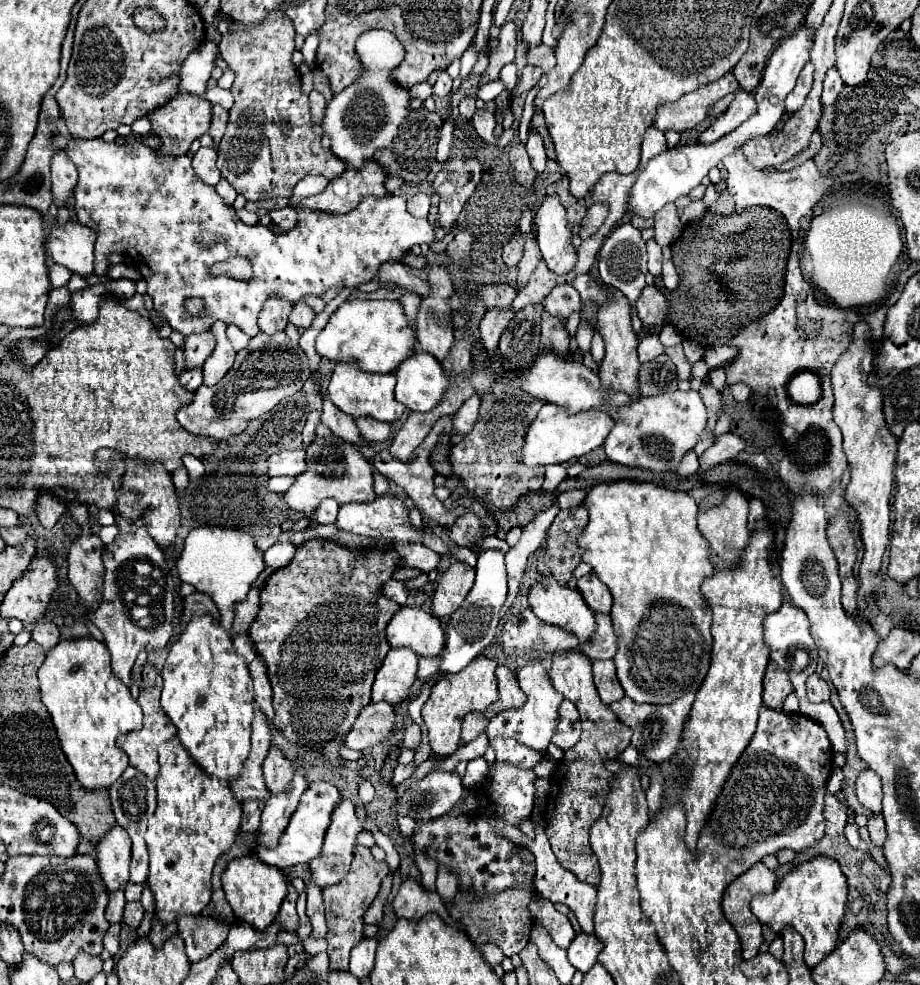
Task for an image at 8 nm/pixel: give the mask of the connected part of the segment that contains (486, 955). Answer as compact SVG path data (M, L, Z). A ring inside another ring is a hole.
M476 944L476 948L482 952L482 958L484 958L488 964L492 964L492 966L500 966L500 962L504 960L504 954L502 954L496 946L492 946L492 944L488 944L488 946L478 946L478 944Z

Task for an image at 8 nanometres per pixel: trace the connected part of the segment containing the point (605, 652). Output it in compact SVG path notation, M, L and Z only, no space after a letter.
M596 614L596 636L592 638L592 642L584 648L584 654L594 662L594 660L606 660L606 658L614 658L616 654L616 634L610 622L608 614Z

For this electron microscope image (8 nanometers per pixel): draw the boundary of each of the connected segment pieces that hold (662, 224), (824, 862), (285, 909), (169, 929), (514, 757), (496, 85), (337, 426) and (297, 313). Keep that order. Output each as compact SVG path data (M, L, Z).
M674 204L664 206L664 210L660 210L660 212L654 216L654 240L656 240L660 246L672 244L672 242L680 236L682 228L684 228L684 224L680 222Z
M818 856L792 870L784 880L778 882L772 894L754 896L750 908L752 914L762 924L768 924L776 934L780 934L786 926L802 934L806 942L806 964L814 968L836 948L838 930L846 912L846 898L848 886L838 862L828 856Z
M288 882L288 894L280 906L280 912L278 912L278 918L276 922L288 930L288 932L296 932L298 928L298 914L296 914L296 898L298 898L298 892L296 888Z
M152 920L152 930L150 930L150 934L148 934L148 940L152 942L152 946L156 946L156 948L160 948L172 934L176 934L176 930L178 930L178 926L176 924L162 924L160 920Z
M492 738L490 744L496 750L496 760L498 762L508 762L520 768L534 768L540 760L542 754L530 750L528 746L512 740L512 738Z
M494 80L494 82L490 82L490 84L484 84L482 88L480 88L480 92L478 92L478 98L480 100L484 100L484 102L488 102L488 100L494 100L502 90L504 90L506 86L500 82L500 80Z
M324 396L324 412L322 412L322 424L326 424L338 438L344 438L348 442L352 442L354 446L366 444L366 440L360 436L358 426L352 418L348 418L344 412L336 410L336 406L328 400L328 396Z
M300 302L300 304L294 304L294 310L290 314L290 322L294 326L298 326L298 328L308 328L312 324L314 316L316 316L314 310L310 306L306 306L306 304Z

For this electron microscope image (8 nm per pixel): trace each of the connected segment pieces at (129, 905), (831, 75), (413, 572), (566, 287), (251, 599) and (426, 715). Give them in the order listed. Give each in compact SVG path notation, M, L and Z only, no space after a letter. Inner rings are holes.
M126 902L124 906L124 922L132 928L138 928L140 922L142 922L142 914L144 914L144 908L140 902Z
M830 68L830 70L826 72L826 78L824 78L822 104L832 104L832 102L838 98L838 94L840 94L842 86L844 86L844 82L842 82L840 74L838 74L834 68Z
M400 567L393 572L392 578L404 582L406 580L413 579L420 574L421 572L417 568Z
M569 283L554 286L544 298L544 306L546 310L550 310L550 316L558 316L564 320L568 320L574 312L582 312L584 308L580 295Z
M252 588L244 600L234 604L234 624L232 624L234 634L244 634L250 628L250 622L258 614L258 598L260 588Z
M484 656L476 658L476 662L468 664L458 674L444 674L432 688L432 694L428 702L422 708L422 720L428 730L428 744L432 748L432 754L436 756L450 756L460 746L460 726L468 712L484 712L492 702L498 698L496 688L496 662L488 660Z

